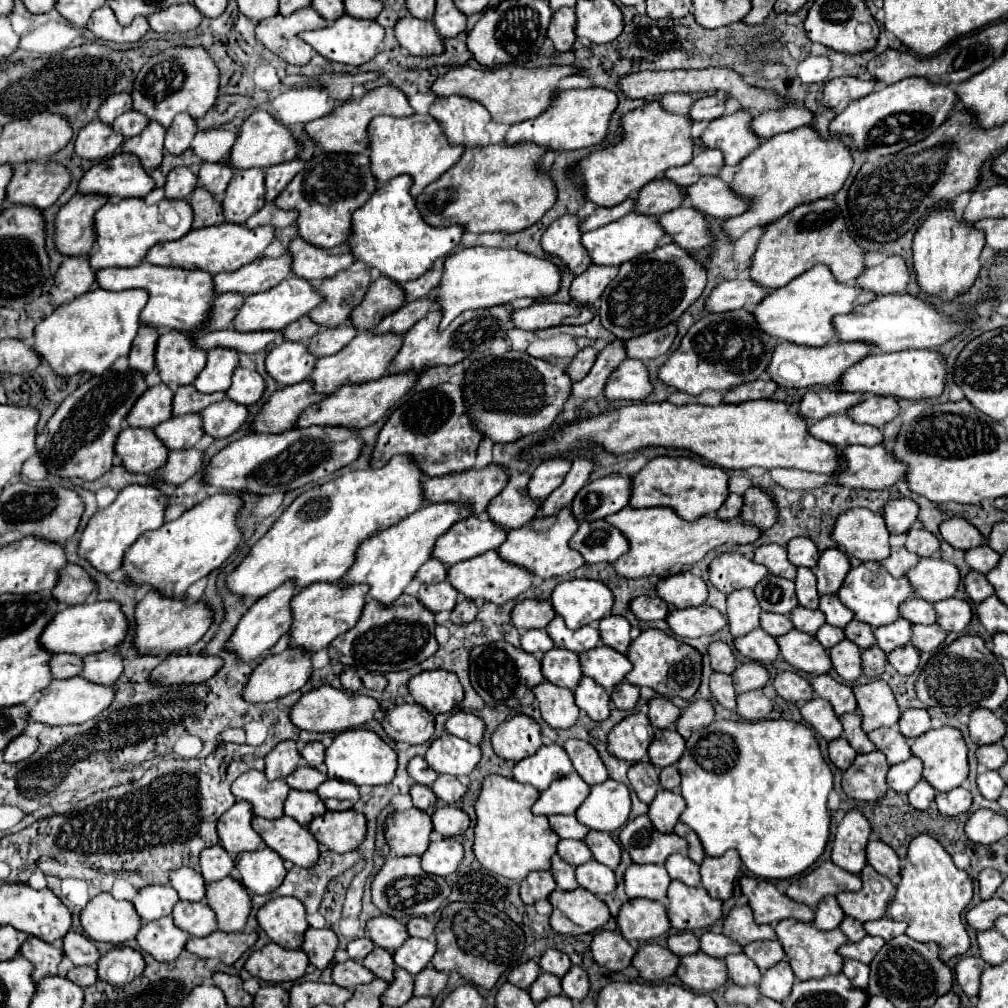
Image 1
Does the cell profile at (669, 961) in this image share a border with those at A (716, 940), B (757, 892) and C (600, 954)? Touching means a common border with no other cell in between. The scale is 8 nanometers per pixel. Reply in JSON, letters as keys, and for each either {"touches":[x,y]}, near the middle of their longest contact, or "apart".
{"A":"apart","B":"apart","C":{"touches":[634,955]}}

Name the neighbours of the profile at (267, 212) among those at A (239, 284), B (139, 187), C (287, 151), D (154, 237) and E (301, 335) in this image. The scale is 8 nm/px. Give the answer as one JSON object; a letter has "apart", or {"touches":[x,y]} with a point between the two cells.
{"A":"apart","B":"apart","C":"apart","D":"apart","E":"apart"}

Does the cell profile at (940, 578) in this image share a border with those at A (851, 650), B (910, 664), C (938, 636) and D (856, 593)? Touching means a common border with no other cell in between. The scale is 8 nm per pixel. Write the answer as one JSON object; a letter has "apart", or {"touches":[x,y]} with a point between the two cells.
{"A":"apart","B":"apart","C":"apart","D":{"touches":[909,583]}}

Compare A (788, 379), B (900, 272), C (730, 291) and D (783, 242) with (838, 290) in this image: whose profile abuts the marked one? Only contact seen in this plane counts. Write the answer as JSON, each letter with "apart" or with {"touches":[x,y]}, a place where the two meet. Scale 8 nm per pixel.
{"A":{"touches":[808,345]},"B":{"touches":[864,289]},"C":{"touches":[760,301]},"D":{"touches":[814,267]}}

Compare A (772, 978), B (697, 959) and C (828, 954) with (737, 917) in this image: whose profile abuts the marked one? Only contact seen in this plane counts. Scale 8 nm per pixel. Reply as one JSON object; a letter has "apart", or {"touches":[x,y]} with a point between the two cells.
{"A":"apart","B":"apart","C":{"touches":[775,932]}}

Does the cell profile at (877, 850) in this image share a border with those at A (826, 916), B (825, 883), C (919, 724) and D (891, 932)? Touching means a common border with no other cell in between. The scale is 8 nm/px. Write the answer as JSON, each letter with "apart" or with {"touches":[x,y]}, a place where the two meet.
{"A":"apart","B":"apart","C":"apart","D":"apart"}

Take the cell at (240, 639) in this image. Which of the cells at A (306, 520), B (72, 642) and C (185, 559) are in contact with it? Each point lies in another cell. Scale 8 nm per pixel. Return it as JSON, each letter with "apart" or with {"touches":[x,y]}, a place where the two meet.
{"A":{"touches":[279,586]},"B":"apart","C":"apart"}

